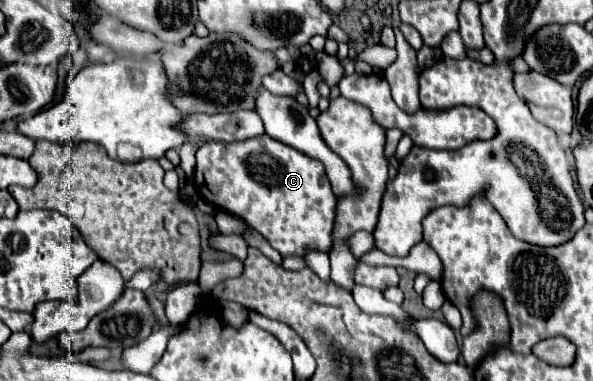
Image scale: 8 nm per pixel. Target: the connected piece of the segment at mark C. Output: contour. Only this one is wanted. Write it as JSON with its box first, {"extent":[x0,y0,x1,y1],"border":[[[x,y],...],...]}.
{"extent":[195,134,337,258],"border":[[[263,134],[251,140],[241,142],[209,142],[197,150],[197,166],[195,166],[195,188],[199,198],[221,208],[227,214],[235,214],[243,218],[249,226],[253,226],[259,234],[267,238],[267,242],[283,256],[299,256],[303,258],[307,250],[331,252],[333,248],[333,226],[335,226],[335,208],[337,198],[329,190],[329,180],[325,178],[325,170],[321,162],[305,156],[303,152],[273,140]]]}

